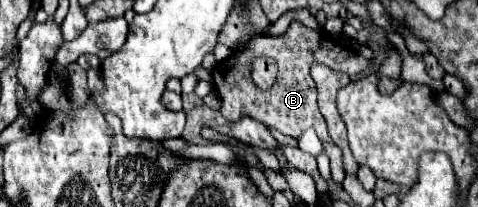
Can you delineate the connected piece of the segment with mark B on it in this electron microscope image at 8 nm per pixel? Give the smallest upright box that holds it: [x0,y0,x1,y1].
[212,23,368,185]

